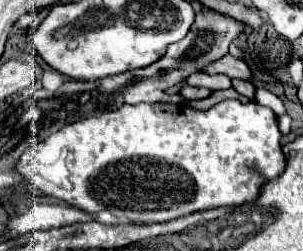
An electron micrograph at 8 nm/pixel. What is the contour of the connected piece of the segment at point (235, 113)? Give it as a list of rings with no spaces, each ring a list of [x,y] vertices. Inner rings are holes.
[[[224,100],[218,102],[216,106],[212,106],[210,110],[194,110],[186,104],[124,104],[118,110],[110,110],[104,112],[100,116],[92,116],[86,120],[78,120],[74,124],[66,124],[64,128],[60,128],[58,132],[54,132],[52,136],[48,136],[46,140],[30,146],[20,162],[16,164],[16,170],[20,174],[26,176],[28,182],[32,182],[40,192],[54,196],[62,202],[68,202],[70,206],[82,208],[90,214],[96,214],[100,210],[110,210],[114,216],[126,216],[132,224],[154,224],[154,222],[168,222],[174,218],[182,218],[194,212],[202,212],[202,210],[210,210],[210,208],[222,208],[222,206],[242,206],[242,204],[252,204],[254,200],[258,200],[260,196],[260,188],[266,180],[274,180],[280,176],[280,172],[286,168],[286,156],[282,150],[282,132],[278,128],[278,118],[276,114],[266,108],[260,106],[258,102],[240,102],[240,100]]]

